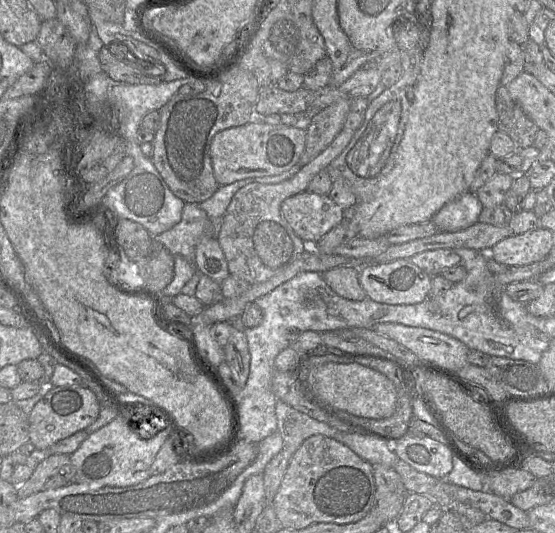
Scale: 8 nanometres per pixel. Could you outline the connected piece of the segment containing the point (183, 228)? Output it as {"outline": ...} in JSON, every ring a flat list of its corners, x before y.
{"outline":[[185,203,181,221,171,229,152,236,173,255,181,255,196,266,196,247,203,236,214,236,214,226,197,203]]}

